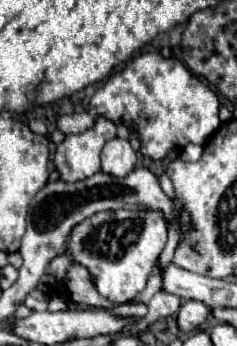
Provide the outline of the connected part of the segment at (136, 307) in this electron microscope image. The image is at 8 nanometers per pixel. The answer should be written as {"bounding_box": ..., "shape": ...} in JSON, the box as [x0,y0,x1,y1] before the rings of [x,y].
{"bounding_box":[110,304,146,316],"shape":[[[120,304],[118,308],[110,310],[114,314],[138,314],[138,316],[144,316],[146,314],[146,306],[144,304]]]}

